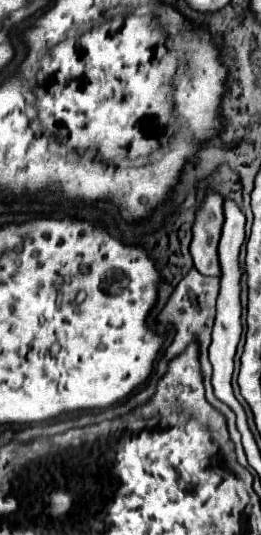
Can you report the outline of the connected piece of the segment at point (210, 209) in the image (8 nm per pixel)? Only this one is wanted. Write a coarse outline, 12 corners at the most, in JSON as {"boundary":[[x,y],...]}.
{"boundary":[[206,192],[192,226],[196,270],[218,276],[224,198]]}

